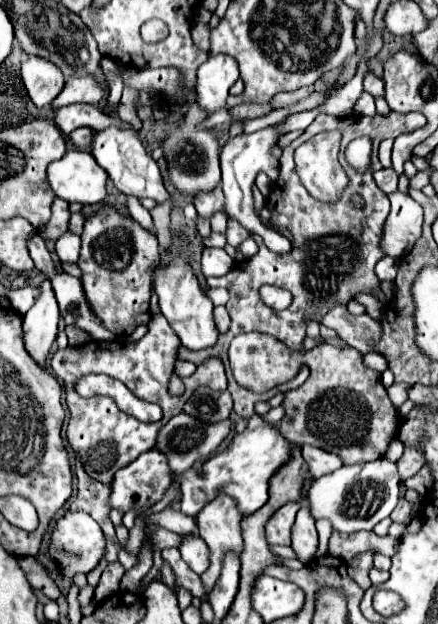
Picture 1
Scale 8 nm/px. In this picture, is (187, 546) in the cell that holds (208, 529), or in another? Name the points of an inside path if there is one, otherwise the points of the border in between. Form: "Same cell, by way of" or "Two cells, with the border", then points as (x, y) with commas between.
Two cells, with the border (198, 535), (207, 543), (207, 546), (209, 547), (210, 560), (209, 567), (201, 575)

